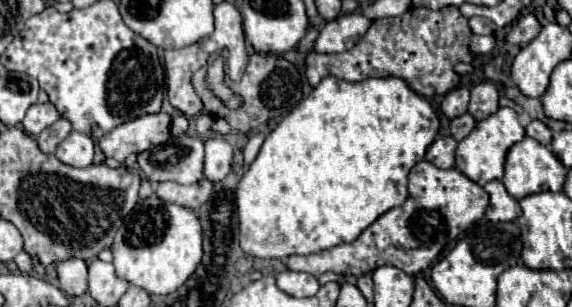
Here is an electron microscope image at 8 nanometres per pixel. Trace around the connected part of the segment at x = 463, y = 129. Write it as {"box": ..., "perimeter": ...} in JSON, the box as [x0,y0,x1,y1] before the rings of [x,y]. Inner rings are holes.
{"box":[449,113,475,141],"perimeter":[[[465,113],[465,115],[461,115],[461,117],[455,117],[455,119],[451,121],[451,125],[449,125],[451,135],[453,135],[455,141],[465,139],[465,137],[471,133],[473,127],[475,127],[475,119],[473,119],[469,113]]]}

